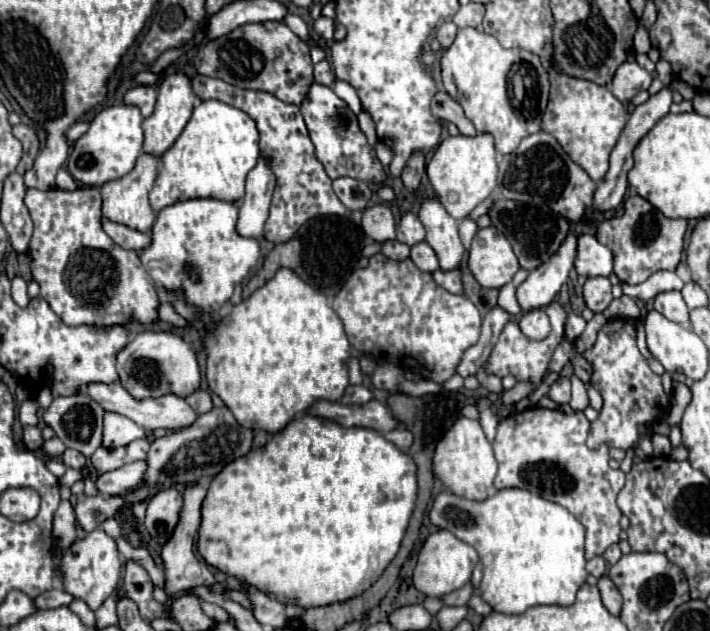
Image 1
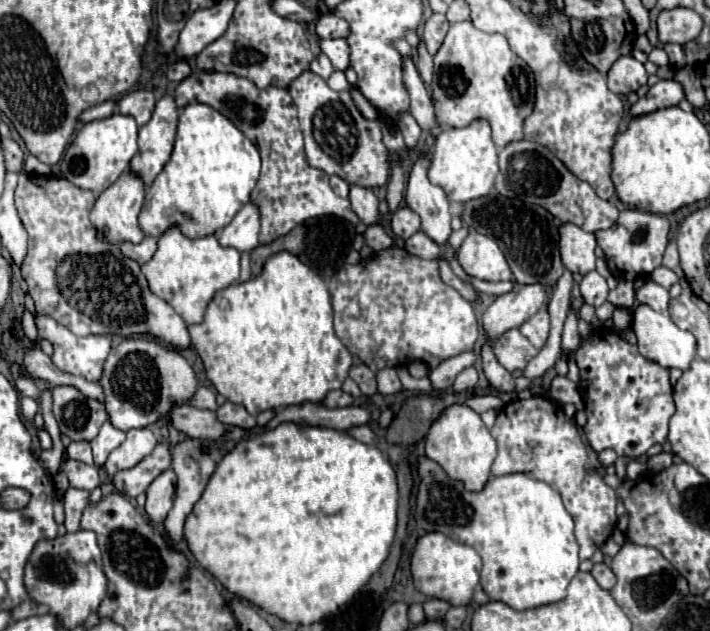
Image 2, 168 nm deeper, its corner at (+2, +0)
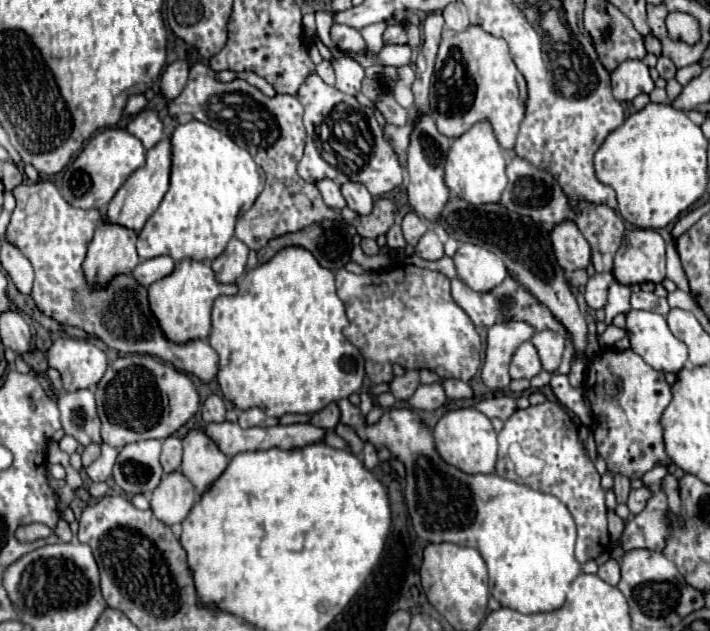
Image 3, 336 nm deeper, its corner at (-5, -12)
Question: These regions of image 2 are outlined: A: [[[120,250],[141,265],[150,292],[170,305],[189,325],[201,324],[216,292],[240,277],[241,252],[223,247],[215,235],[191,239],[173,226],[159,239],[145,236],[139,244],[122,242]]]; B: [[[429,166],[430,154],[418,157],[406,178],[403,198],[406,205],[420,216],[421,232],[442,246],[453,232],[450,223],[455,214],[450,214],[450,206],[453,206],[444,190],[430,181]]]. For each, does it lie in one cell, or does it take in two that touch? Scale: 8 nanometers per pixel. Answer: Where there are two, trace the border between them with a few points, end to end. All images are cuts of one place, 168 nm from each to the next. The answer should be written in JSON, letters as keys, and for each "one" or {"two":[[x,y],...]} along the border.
{"A":{"two":[[158,239],[152,257],[141,265]]},"B":"one"}

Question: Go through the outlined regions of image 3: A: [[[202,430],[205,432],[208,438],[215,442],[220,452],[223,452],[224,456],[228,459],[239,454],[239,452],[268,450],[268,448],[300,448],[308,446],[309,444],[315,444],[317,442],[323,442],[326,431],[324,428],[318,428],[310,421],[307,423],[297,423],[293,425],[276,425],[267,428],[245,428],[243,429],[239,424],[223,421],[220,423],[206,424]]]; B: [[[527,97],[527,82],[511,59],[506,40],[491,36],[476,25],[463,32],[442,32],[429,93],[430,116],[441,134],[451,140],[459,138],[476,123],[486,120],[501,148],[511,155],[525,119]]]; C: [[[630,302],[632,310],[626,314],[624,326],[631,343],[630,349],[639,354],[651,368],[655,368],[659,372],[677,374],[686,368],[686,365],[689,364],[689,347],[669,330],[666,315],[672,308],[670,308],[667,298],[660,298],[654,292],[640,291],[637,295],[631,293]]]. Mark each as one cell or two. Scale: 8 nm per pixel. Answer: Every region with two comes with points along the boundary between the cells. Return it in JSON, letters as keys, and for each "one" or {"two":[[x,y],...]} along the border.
{"A":"one","B":"one","C":{"two":[[632,309],[654,311],[665,317]]}}

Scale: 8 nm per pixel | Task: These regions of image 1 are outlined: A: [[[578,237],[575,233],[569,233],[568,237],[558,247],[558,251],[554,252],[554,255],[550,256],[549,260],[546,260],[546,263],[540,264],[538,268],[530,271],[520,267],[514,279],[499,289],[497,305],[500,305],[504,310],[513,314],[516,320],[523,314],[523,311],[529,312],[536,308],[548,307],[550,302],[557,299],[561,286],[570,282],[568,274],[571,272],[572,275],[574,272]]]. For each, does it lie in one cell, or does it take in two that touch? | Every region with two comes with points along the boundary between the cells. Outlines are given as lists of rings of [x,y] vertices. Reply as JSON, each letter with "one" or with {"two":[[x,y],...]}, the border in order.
{"A":{"two":[[531,271],[515,289],[516,301],[522,311]]}}

